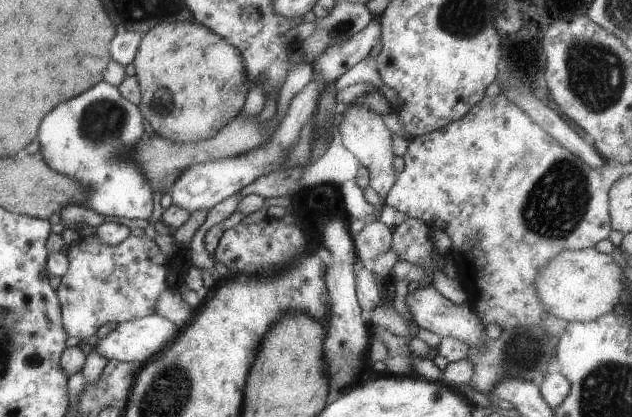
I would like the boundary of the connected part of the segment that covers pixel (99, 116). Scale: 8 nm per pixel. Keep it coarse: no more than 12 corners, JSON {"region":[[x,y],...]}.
{"region":[[101,81],[55,105],[45,165],[90,187],[85,207],[147,220],[152,192],[122,155],[142,114]]}

